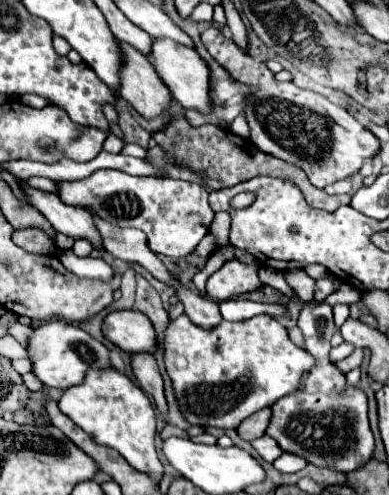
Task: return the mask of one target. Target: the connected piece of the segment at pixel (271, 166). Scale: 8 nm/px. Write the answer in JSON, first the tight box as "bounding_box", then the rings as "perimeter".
{"bounding_box":[152,115,350,211],"perimeter":[[[176,115],[170,119],[162,130],[154,133],[152,137],[157,144],[164,147],[168,153],[172,153],[174,157],[182,159],[184,165],[188,165],[190,169],[198,171],[204,175],[204,181],[208,185],[208,189],[224,189],[224,187],[234,187],[242,181],[248,181],[252,177],[260,177],[260,175],[270,175],[270,177],[288,177],[292,179],[304,193],[306,203],[310,207],[316,209],[324,209],[324,211],[336,211],[342,205],[350,205],[350,195],[328,195],[326,191],[320,191],[316,187],[310,185],[306,173],[292,165],[286,163],[278,157],[272,157],[268,153],[262,153],[260,149],[256,149],[256,145],[252,145],[248,139],[242,139],[238,135],[234,135],[228,129],[216,127],[216,125],[204,125],[204,127],[190,127],[184,115]]]}

